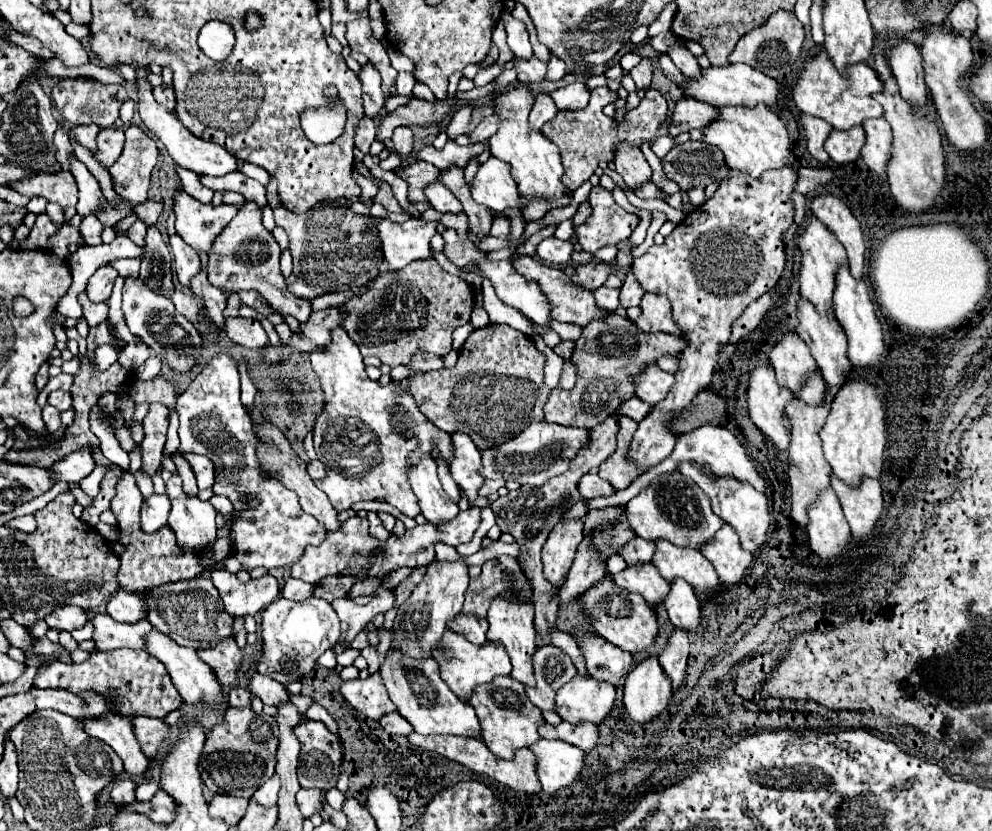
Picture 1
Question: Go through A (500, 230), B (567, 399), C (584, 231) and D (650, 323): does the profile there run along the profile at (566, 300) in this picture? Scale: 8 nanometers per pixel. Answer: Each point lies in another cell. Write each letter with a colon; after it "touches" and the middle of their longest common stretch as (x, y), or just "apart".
A: apart
B: touches (597, 320)
C: apart
D: apart

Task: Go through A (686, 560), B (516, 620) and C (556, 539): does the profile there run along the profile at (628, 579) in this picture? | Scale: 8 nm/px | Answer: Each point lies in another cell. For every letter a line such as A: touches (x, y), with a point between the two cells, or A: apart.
A: touches (660, 573)
B: apart
C: apart

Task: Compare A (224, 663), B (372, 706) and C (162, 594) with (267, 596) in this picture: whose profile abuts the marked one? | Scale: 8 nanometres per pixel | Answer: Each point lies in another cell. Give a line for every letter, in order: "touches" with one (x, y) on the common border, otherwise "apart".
A: apart
B: apart
C: touches (220, 597)

